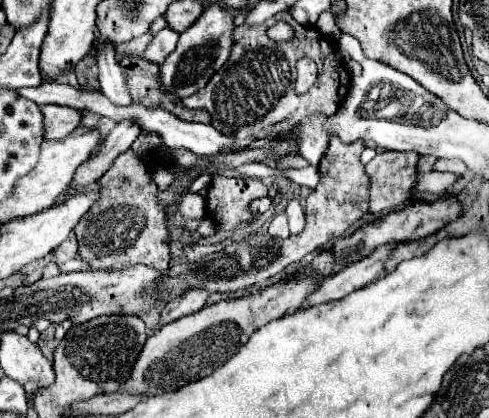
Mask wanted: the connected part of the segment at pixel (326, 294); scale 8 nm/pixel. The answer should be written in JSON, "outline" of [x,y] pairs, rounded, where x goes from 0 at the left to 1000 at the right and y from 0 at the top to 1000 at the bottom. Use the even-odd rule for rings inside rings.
{"outline":[[[796,584],[796,589],[775,589],[759,617],[742,617],[710,641],[701,641],[697,651],[689,651],[685,660],[665,665],[616,727],[616,737],[636,737],[636,732],[652,732],[665,722],[681,722],[681,718],[697,718],[710,703],[751,684],[755,675],[763,675],[775,656],[783,656],[783,627],[791,617],[791,608],[800,608],[800,598],[812,584]]]}

